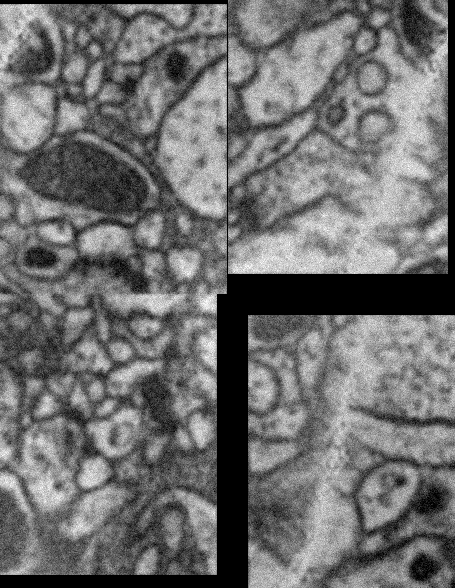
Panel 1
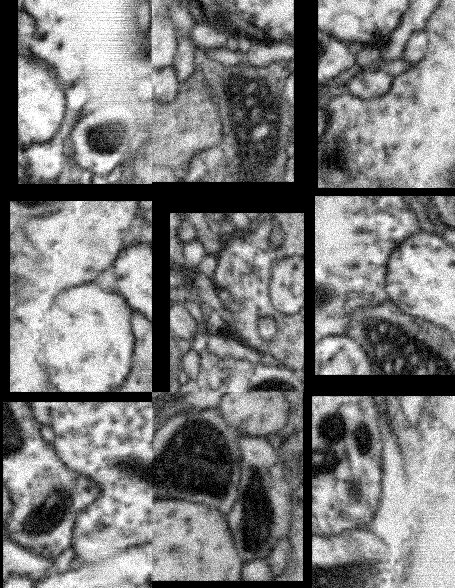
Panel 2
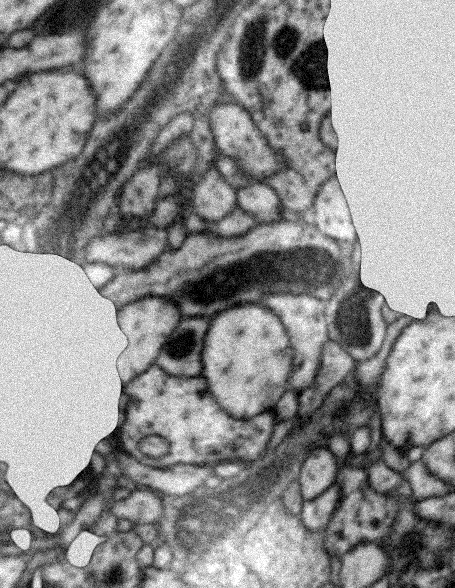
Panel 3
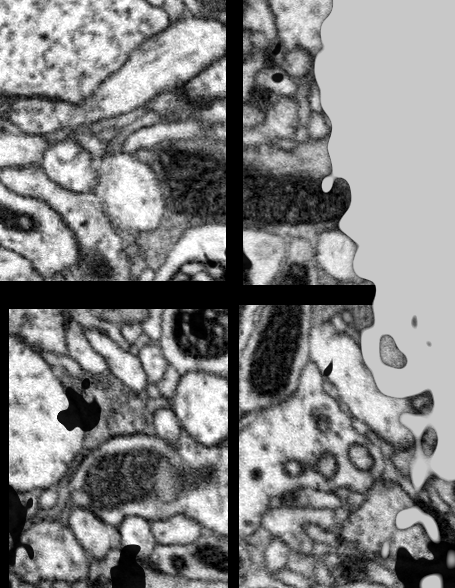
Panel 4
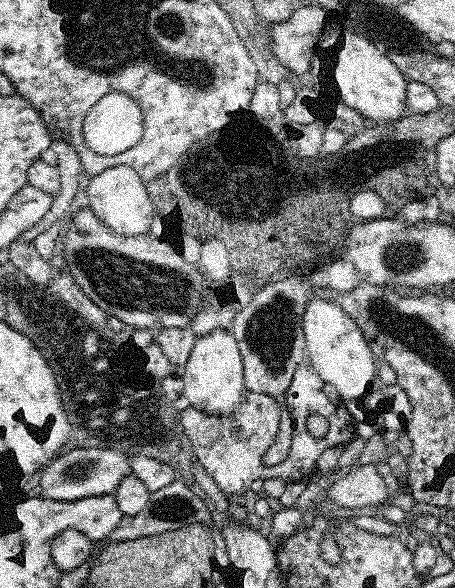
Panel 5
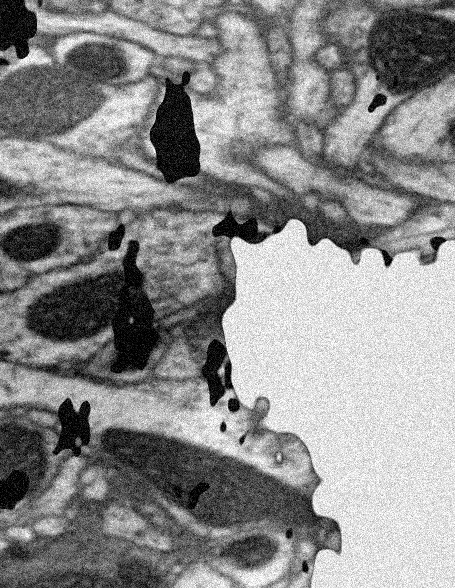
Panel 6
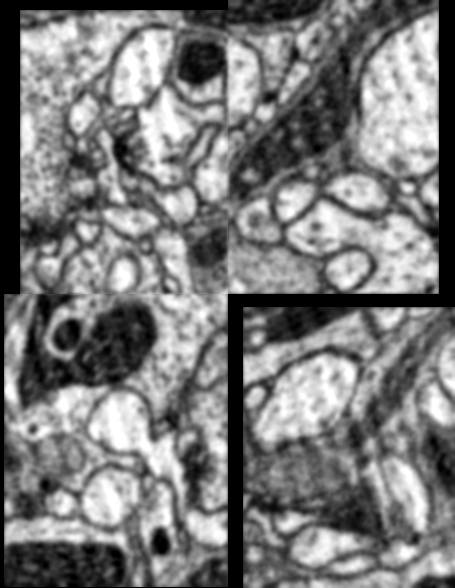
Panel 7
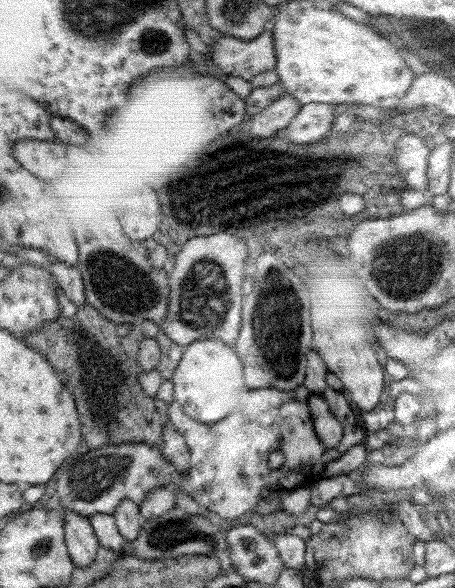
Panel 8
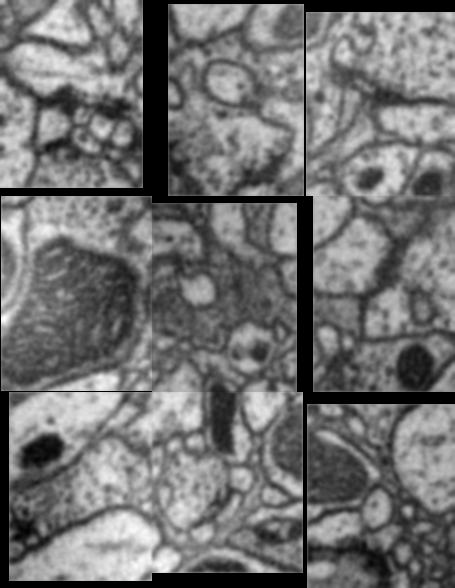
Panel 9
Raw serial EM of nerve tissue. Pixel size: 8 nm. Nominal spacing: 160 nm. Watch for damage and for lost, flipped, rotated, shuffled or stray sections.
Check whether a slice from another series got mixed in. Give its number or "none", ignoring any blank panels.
6

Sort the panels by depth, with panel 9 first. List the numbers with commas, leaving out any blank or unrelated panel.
9, 1, 4, 8, 5, 7, 3, 2

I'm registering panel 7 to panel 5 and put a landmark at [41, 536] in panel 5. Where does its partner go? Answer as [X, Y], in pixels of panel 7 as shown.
[382, 248]

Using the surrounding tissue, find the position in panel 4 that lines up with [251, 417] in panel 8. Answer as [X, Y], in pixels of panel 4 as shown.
[254, 433]

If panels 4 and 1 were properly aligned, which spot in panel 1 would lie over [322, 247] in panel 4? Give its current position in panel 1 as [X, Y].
[149, 522]

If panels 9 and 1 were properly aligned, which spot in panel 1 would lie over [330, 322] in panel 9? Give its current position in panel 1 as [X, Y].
[92, 39]

